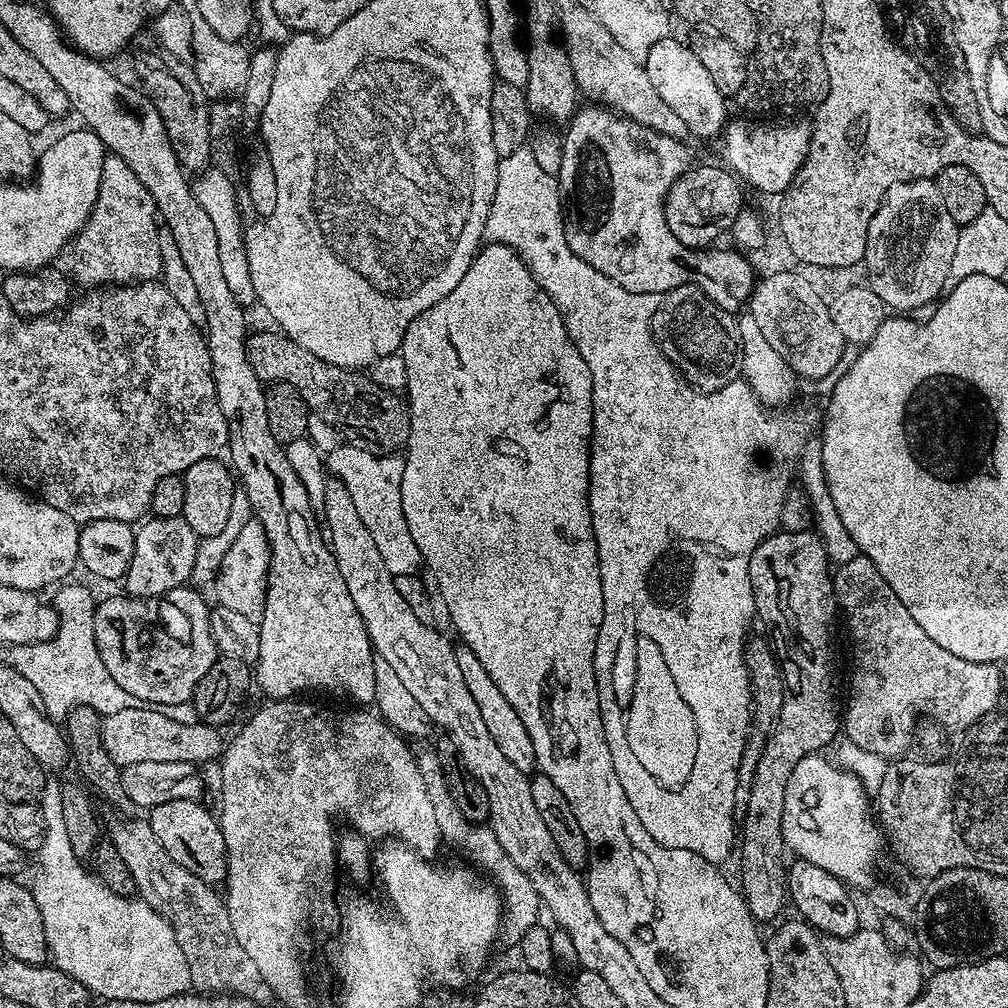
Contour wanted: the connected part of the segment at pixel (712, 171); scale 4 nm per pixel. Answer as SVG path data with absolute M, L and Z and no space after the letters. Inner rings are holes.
M717 164L689 167L683 176L677 178L664 198L666 224L670 226L670 234L674 234L674 238L678 238L678 242L687 248L704 250L715 245L712 243L723 232L724 235L731 233L738 214L745 211L741 181L727 167Z

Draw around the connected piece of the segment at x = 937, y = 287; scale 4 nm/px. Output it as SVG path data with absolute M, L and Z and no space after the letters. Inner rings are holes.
M931 179L907 180L890 186L874 218L870 218L870 230L866 234L866 254L862 268L868 271L867 287L872 288L878 298L882 298L885 309L895 310L900 314L911 313L912 309L936 300L948 284L950 262L954 262L954 250L960 247L959 233L960 228L954 218L950 218L946 202L942 202L942 194L938 194Z

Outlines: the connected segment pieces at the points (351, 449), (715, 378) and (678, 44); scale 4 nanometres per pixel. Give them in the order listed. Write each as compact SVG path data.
M341 443L339 447L328 456L328 468L332 471L329 473L342 481L346 490L350 490L354 510L358 510L358 518L362 518L366 530L370 530L370 538L374 538L374 546L378 546L382 562L386 562L386 570L390 570L394 578L417 575L424 568L424 559L418 546L414 546L414 538L410 538L410 530L402 514L402 470L405 457L400 454L379 456L353 444Z
M687 284L678 286L663 295L660 308L652 319L652 334L657 337L660 349L673 364L673 367L681 372L691 387L701 392L713 392L726 387L730 382L741 379L740 367L740 335L736 325L737 317L727 312L722 306L718 306L698 286Z
M665 38L658 40L642 63L650 82L654 82L654 90L658 90L662 102L670 106L686 122L689 133L696 136L716 136L723 133L729 119L729 101L714 86L714 78L706 71L706 66L698 62L698 58L692 52L687 43L680 40Z

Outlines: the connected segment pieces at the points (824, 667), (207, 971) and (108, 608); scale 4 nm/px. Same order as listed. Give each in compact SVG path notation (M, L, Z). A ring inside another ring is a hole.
M784 531L773 532L756 547L748 571L756 616L759 623L761 620L768 627L766 636L784 678L782 710L772 737L762 750L762 758L758 758L754 783L750 785L750 802L746 802L744 833L740 836L738 887L758 922L774 919L784 904L786 908L788 900L782 810L786 806L790 774L794 774L798 762L823 753L823 748L842 732L842 692L840 696L836 685L838 609L830 561L815 531Z
M147 819L132 820L129 824L116 824L112 828L111 847L116 848L126 862L126 867L133 875L136 883L136 891L139 899L146 901L158 914L162 914L172 924L174 934L178 938L178 946L182 946L182 954L186 954L190 966L190 978L192 988L200 994L227 994L229 996L241 996L247 1000L263 1002L269 999L270 993L258 965L242 950L238 938L234 938L234 930L230 926L230 914L223 895L220 896L215 887L202 882L190 870L178 866L166 850L162 850L162 842L154 836L154 830L150 830Z
M181 586L170 590L167 596L137 598L127 594L101 599L94 614L94 638L102 663L110 670L126 694L134 694L144 706L168 706L191 701L198 682L206 678L210 666L218 658L216 643L210 634L210 604L207 604L195 587Z

